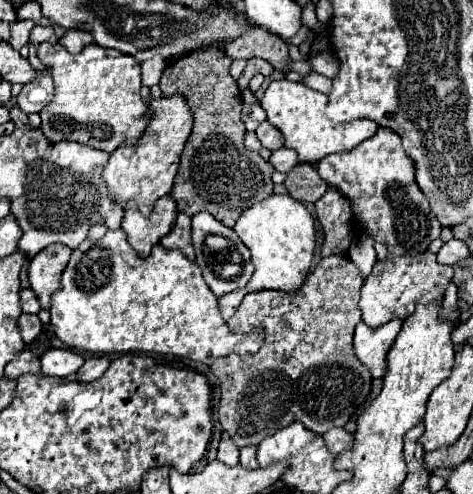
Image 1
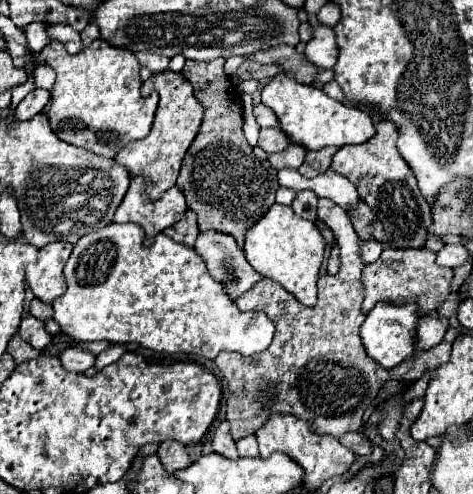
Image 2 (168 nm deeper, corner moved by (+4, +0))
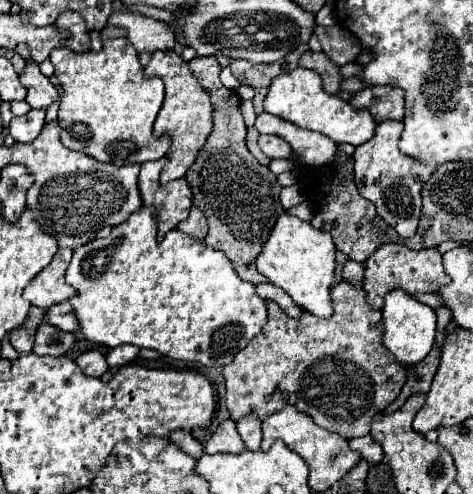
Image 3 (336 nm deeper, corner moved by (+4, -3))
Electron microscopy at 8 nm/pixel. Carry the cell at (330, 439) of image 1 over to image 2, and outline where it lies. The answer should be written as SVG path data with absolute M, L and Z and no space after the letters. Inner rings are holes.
M355 431L355 433L345 433L343 437L339 437L339 441L341 441L343 447L351 449L355 455L369 455L369 453L371 453L369 441L367 441L365 435L359 433L359 431Z

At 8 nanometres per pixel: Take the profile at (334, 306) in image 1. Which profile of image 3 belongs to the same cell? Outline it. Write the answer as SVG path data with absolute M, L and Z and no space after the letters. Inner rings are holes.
M341 282L331 288L331 298L335 314L327 320L321 320L309 312L303 312L301 320L287 318L275 302L267 302L269 322L263 326L263 332L223 368L227 408L233 420L239 420L245 414L255 414L259 420L265 420L269 414L291 404L299 412L309 414L321 428L339 432L349 440L369 434L373 416L383 412L399 396L405 384L405 366L395 364L396 361L383 348L383 314L367 304L365 290L355 290L349 282Z

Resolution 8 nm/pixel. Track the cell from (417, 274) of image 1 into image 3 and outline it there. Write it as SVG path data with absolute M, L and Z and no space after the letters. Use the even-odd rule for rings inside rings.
M399 242L381 244L373 256L365 262L365 292L373 308L383 308L383 296L395 288L403 288L409 294L415 292L435 292L437 288L449 284L449 276L443 270L443 254L435 248L409 250Z

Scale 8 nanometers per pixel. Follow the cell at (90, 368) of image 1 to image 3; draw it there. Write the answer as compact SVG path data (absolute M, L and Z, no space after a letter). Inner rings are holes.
M131 344L117 346L107 354L107 364L109 366L125 366L131 360L135 360L137 356L139 356L139 348L137 346L131 346Z

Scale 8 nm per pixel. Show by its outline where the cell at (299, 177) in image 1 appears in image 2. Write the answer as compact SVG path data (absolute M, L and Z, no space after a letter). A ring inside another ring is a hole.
M303 189L297 193L297 197L293 199L293 211L297 215L301 215L303 219L315 221L317 219L317 201L319 197L315 193L311 193L311 189Z

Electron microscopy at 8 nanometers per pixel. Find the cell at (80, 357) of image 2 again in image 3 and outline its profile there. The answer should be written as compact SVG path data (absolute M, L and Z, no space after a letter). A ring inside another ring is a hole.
M89 350L89 352L81 354L77 358L77 364L83 368L83 372L87 376L95 376L95 378L101 378L109 368L105 362L105 356L101 356L101 352L97 352L97 350Z

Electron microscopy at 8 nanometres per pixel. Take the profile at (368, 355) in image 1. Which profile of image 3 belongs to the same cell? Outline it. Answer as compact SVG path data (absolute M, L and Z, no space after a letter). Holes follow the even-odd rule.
M401 288L395 290L395 292L389 292L385 296L385 306L383 306L383 326L385 326L383 344L397 358L397 362L401 362L401 364L417 364L417 362L421 362L429 354L429 350L433 348L435 324L437 324L435 310L421 304L421 302L417 302L411 294L403 292Z

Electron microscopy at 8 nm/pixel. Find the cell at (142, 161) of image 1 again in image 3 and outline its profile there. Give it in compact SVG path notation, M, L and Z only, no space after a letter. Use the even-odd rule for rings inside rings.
M175 50L173 52L153 52L149 64L145 66L145 74L159 76L165 84L165 102L155 120L155 132L171 134L171 138L173 138L171 148L167 152L169 164L161 172L161 184L167 186L169 180L177 180L177 178L185 176L189 166L195 162L197 152L207 142L211 128L213 128L213 106L211 106L211 98L205 92L205 88L189 72L189 64Z

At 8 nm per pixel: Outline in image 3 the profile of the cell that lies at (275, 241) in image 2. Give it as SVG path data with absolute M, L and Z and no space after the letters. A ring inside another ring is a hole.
M291 214L279 216L263 252L257 258L257 270L271 280L271 284L283 288L303 310L329 318L333 314L331 286L335 274L335 244L329 232L313 228Z

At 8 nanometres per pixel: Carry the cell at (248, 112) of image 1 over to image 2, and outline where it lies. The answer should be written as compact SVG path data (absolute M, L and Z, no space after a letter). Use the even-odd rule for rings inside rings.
M255 105L253 115L255 115L255 119L261 127L279 127L279 121L277 121L275 113L265 105Z

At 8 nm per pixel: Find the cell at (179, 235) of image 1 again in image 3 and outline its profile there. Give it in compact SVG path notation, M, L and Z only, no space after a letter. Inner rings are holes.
M193 206L189 218L183 220L183 222L179 222L177 228L179 228L181 232L193 236L193 238L203 240L203 238L207 236L207 218L203 216L203 210L201 210L201 208L195 208L195 206Z

